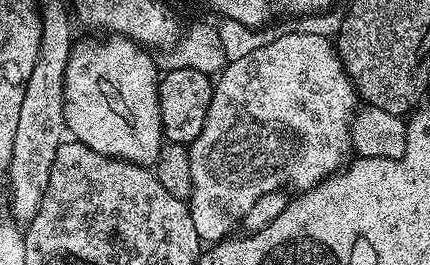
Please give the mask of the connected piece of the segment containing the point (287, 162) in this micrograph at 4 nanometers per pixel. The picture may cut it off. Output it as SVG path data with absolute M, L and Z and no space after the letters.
M292 29L289 30L289 35L280 35L277 39L272 39L269 43L264 43L261 47L256 47L253 51L238 56L237 59L235 56L215 80L210 101L210 113L206 113L206 125L202 125L202 133L198 133L198 137L194 137L194 141L187 144L190 153L190 177L194 180L194 185L192 186L192 196L186 202L194 217L194 229L198 229L200 240L205 244L215 245L221 239L229 238L235 232L232 230L238 227L243 220L245 213L266 193L287 188L289 187L287 183L293 187L293 192L308 191L312 187L317 187L328 176L335 175L349 162L350 156L353 154L352 118L356 115L357 110L356 87L350 81L340 60L340 54L337 53L331 38L300 33Z

